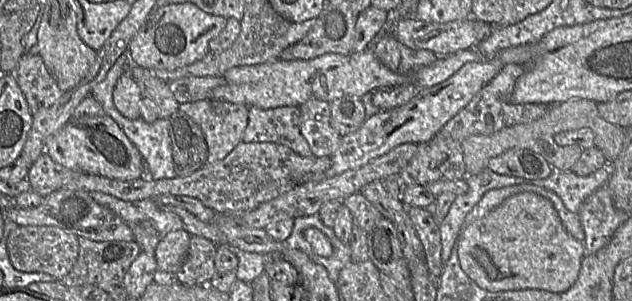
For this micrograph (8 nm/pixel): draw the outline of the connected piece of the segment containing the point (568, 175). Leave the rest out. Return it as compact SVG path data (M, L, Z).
M606 164L587 176L578 176L571 170L553 170L547 178L525 181L525 184L553 191L560 197L567 210L578 213L584 201L604 186L609 176L610 166Z

